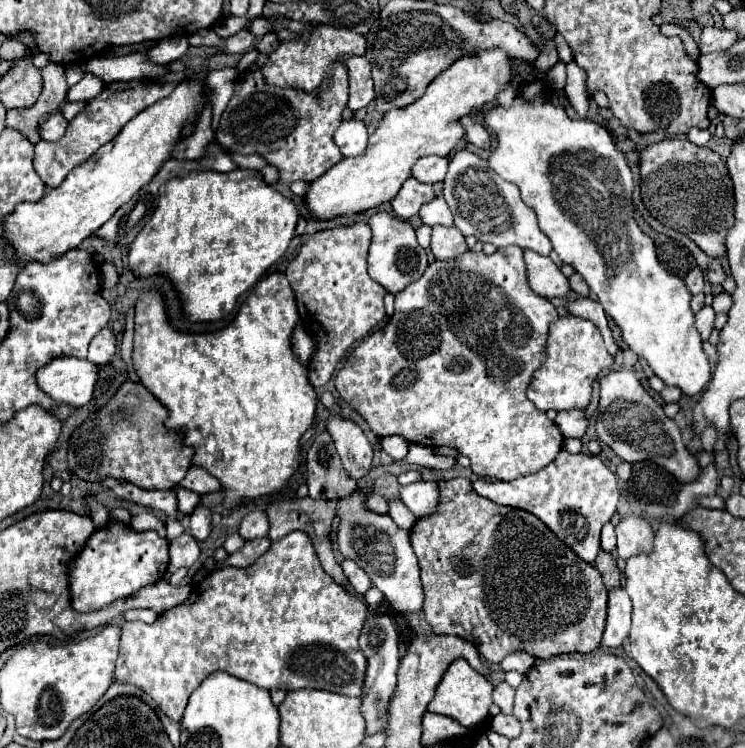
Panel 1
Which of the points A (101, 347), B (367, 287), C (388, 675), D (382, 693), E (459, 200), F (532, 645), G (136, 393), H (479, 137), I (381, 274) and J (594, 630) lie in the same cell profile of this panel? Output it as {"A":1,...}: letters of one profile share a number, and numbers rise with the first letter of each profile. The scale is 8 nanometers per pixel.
{"A":1,"B":2,"C":3,"D":3,"E":4,"F":5,"G":6,"H":7,"I":8,"J":5}

